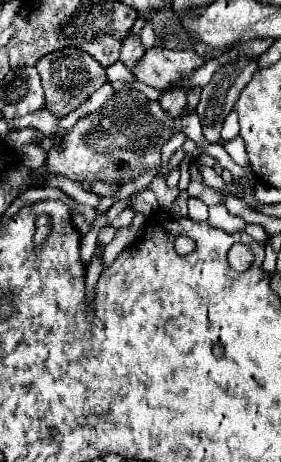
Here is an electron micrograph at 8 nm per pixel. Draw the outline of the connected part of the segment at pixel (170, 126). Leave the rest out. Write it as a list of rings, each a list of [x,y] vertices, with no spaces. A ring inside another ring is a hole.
[[[123,89],[115,93],[107,103],[77,121],[77,125],[65,135],[61,143],[61,151],[53,147],[49,151],[49,163],[47,169],[39,169],[41,177],[53,175],[65,175],[71,181],[105,181],[105,183],[127,183],[137,179],[147,169],[155,169],[161,163],[161,147],[169,137],[175,133],[183,133],[189,139],[196,142],[204,154],[215,158],[223,169],[227,169],[233,176],[233,181],[245,180],[254,186],[257,177],[250,167],[241,167],[225,151],[221,143],[210,144],[202,133],[199,117],[195,113],[181,115],[177,119],[171,119],[157,101],[149,101],[141,91],[137,89]]]

